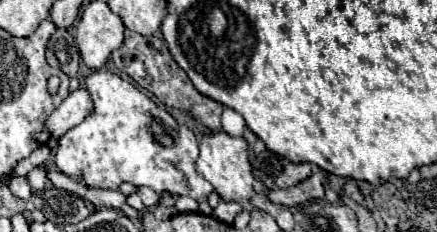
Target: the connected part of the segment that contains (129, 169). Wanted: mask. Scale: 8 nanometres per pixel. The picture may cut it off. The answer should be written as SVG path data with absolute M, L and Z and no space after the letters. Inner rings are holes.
M94 71L86 79L86 89L92 95L94 111L76 127L72 127L64 137L58 139L56 151L56 165L62 173L74 175L84 179L88 187L96 189L118 189L122 181L128 181L136 187L146 185L156 193L172 193L172 195L188 195L196 201L206 201L214 187L196 173L196 159L198 159L198 139L186 127L180 125L166 109L158 107L148 95L138 91L130 81L118 77L110 71Z

